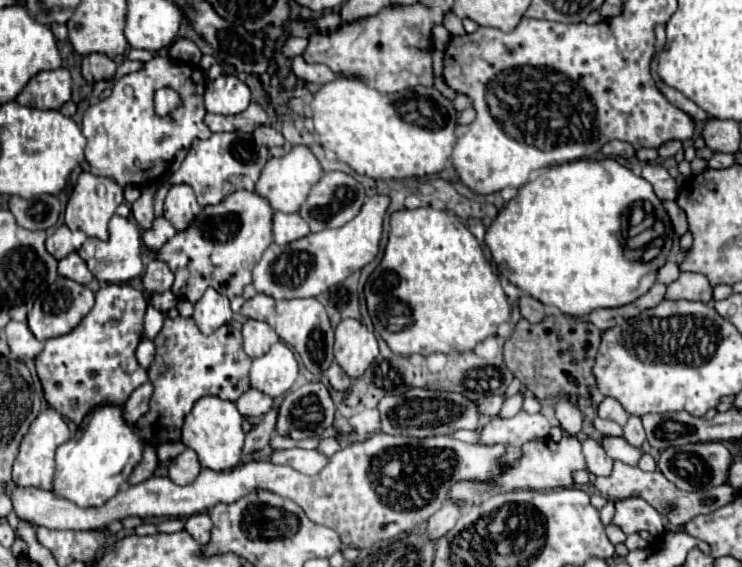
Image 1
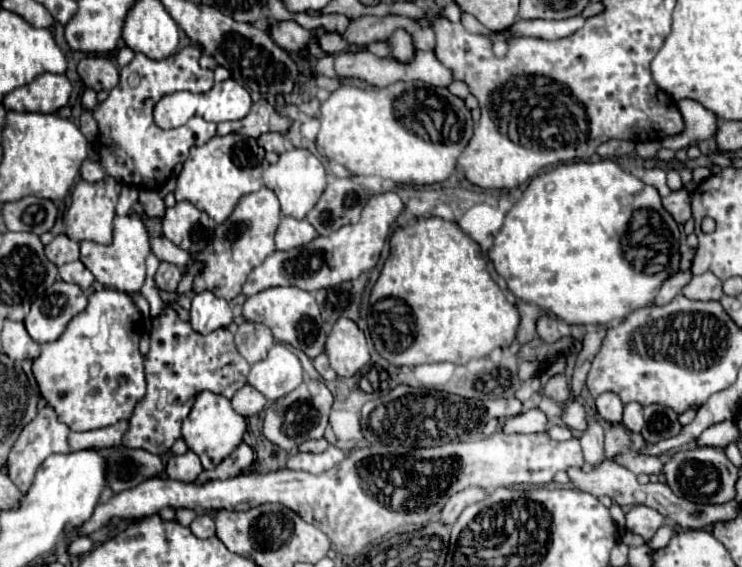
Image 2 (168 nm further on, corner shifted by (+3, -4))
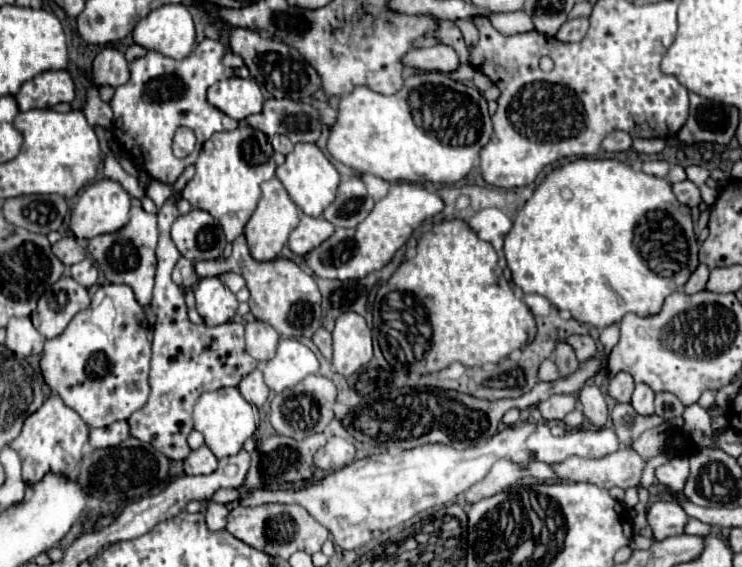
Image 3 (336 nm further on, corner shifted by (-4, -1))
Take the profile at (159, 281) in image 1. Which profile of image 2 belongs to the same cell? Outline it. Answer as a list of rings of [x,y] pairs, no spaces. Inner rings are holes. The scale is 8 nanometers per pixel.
[[[161,263],[155,281],[157,281],[157,285],[159,285],[161,291],[169,291],[171,293],[171,291],[177,289],[181,277],[183,277],[183,271],[179,267],[175,267],[171,263]]]

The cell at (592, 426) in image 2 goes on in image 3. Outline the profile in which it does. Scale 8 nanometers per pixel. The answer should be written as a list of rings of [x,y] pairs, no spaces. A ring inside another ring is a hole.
[[[584,386],[578,392],[578,400],[580,400],[580,410],[590,420],[590,424],[594,424],[596,428],[606,426],[608,408],[606,408],[606,400],[598,386]]]

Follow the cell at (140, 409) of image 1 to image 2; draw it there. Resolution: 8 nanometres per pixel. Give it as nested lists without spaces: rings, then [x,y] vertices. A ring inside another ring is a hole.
[[[119,421],[111,427],[101,427],[101,429],[91,429],[91,431],[71,431],[69,433],[69,443],[73,451],[83,451],[83,449],[107,449],[121,445],[121,437],[127,431],[127,421]]]

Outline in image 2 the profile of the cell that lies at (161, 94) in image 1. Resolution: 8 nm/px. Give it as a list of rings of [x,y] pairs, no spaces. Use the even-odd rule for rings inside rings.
[[[227,79],[227,81],[215,83],[215,87],[207,93],[193,95],[189,91],[181,91],[175,95],[165,95],[155,105],[155,123],[159,123],[159,127],[163,127],[163,129],[171,129],[171,127],[179,127],[179,125],[187,123],[193,115],[203,117],[205,121],[213,121],[213,123],[237,121],[237,119],[243,119],[249,113],[249,109],[251,109],[249,91],[243,85],[239,85],[235,79]]]

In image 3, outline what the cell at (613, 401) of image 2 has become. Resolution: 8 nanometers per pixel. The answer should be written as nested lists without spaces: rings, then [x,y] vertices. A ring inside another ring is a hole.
[[[626,372],[616,374],[616,376],[610,380],[610,386],[608,386],[608,394],[610,394],[616,402],[622,402],[622,404],[630,402],[632,390],[634,390],[634,380],[632,380],[630,374],[626,374]]]

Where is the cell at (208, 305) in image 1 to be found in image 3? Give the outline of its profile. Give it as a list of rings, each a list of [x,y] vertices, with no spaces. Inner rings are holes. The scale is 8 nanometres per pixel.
[[[202,278],[194,294],[196,294],[196,310],[204,318],[206,326],[226,324],[234,318],[238,300],[218,278]]]

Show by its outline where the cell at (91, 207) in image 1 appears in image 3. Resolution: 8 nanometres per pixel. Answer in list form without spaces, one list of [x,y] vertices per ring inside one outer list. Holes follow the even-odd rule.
[[[106,178],[92,182],[78,194],[78,204],[74,206],[72,216],[70,216],[70,230],[80,240],[90,240],[100,234],[118,232],[128,220],[130,202],[132,202],[132,196],[118,182],[106,180]]]

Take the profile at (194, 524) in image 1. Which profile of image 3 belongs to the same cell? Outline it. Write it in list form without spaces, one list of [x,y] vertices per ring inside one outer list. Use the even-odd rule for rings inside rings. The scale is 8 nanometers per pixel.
[[[210,504],[208,512],[206,512],[206,526],[210,528],[210,532],[224,530],[226,516],[228,516],[228,510],[224,504]]]

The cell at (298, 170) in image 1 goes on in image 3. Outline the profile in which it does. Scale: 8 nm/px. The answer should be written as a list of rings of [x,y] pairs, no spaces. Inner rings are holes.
[[[296,144],[294,146],[294,150],[286,156],[286,162],[282,164],[282,166],[278,166],[276,168],[276,178],[282,182],[282,186],[286,188],[286,192],[290,194],[290,198],[294,200],[294,204],[298,204],[298,208],[304,212],[304,214],[308,214],[308,216],[314,216],[314,218],[318,218],[322,212],[324,212],[324,208],[328,208],[332,202],[334,202],[334,196],[336,196],[336,188],[338,188],[338,182],[340,182],[340,175],[342,180],[346,180],[346,178],[352,178],[352,176],[360,176],[362,178],[362,182],[366,184],[366,188],[368,188],[368,194],[372,196],[372,200],[374,200],[375,192],[378,193],[379,196],[382,196],[382,180],[384,178],[380,178],[380,176],[374,176],[374,174],[368,174],[368,185],[367,185],[367,174],[358,174],[356,170],[352,170],[350,166],[346,166],[346,164],[342,164],[340,160],[336,160],[330,152],[328,152],[330,156],[330,160],[322,154],[322,150],[316,146],[316,144]]]

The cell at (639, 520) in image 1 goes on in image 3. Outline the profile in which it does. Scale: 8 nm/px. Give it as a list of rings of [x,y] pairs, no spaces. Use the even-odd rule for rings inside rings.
[[[658,500],[648,508],[648,526],[652,528],[656,542],[682,534],[686,522],[688,522],[686,512],[674,502]]]

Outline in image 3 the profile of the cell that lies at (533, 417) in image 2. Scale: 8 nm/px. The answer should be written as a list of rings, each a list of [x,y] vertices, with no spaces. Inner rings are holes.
[[[556,394],[556,396],[550,396],[548,400],[544,400],[542,404],[538,404],[538,410],[544,420],[560,422],[568,412],[572,412],[576,408],[576,402],[578,402],[576,394]]]

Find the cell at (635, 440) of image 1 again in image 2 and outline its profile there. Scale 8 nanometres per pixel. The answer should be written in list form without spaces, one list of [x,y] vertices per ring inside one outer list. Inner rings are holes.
[[[627,403],[625,405],[623,425],[633,433],[639,433],[643,429],[643,407],[639,403]]]

